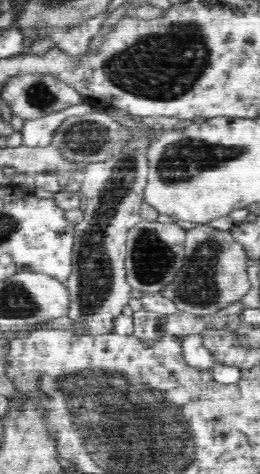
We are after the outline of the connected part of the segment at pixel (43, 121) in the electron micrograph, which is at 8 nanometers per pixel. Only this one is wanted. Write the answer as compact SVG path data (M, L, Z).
M85 102L83 104L71 106L53 115L47 115L43 118L24 120L21 129L22 144L30 147L44 147L50 144L54 130L62 125L62 122L69 116L82 116L89 112L96 112L98 108L92 103Z

